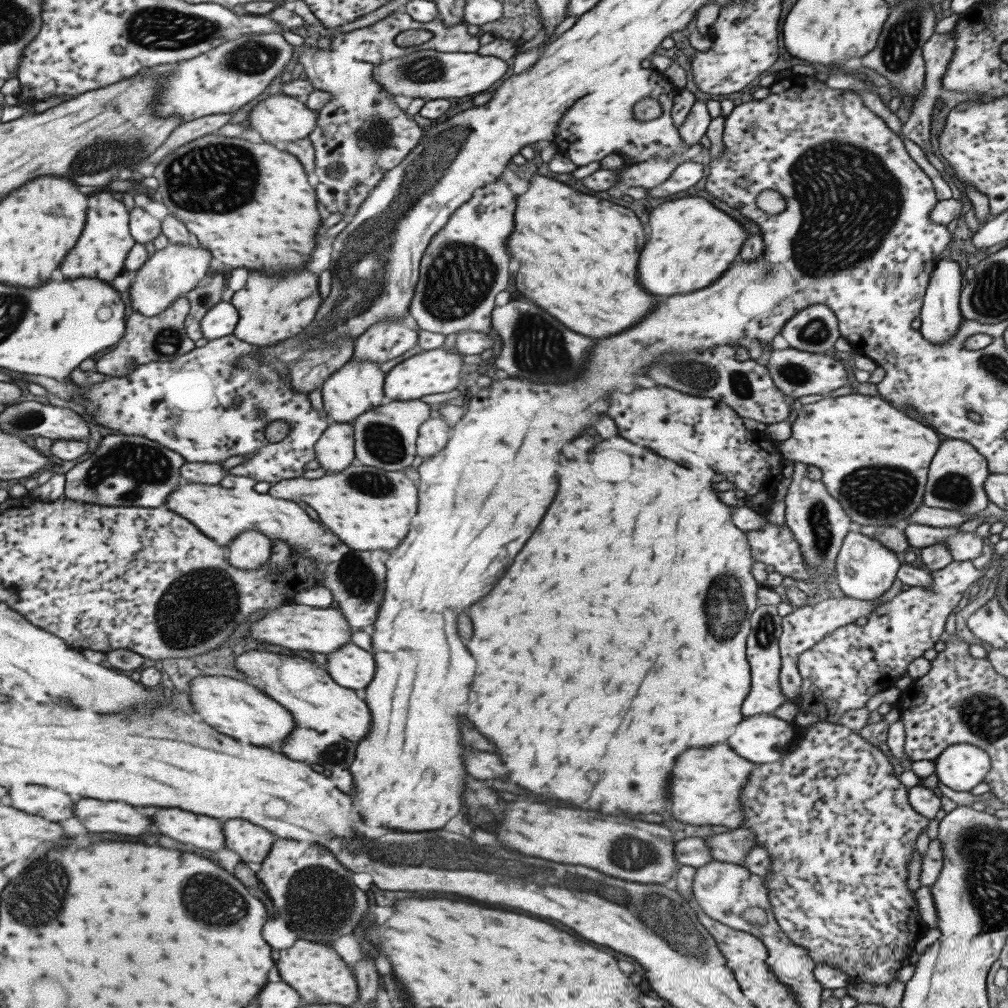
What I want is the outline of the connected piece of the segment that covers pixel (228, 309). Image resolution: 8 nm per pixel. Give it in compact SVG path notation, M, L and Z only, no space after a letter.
M219 301L205 311L199 326L208 341L232 334L238 321L238 312L230 302Z

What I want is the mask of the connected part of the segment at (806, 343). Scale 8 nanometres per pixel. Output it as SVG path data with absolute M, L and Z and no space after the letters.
M821 303L795 311L779 332L783 345L820 355L831 348L838 336L834 312Z

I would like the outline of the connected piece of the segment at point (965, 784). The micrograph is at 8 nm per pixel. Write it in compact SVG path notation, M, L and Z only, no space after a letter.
M972 744L946 746L934 758L934 773L938 781L957 792L968 791L984 778L990 769L987 753Z

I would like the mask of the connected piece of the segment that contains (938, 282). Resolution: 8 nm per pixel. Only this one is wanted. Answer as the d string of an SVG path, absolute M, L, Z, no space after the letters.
M938 259L931 271L918 314L921 336L931 344L941 344L957 332L962 316L958 307L958 298L964 282L963 274L959 272L959 265L948 259Z

